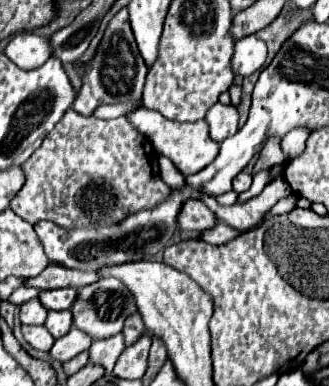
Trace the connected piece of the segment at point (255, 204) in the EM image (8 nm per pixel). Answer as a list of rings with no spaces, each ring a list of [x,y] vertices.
[[[277,178],[273,180],[271,184],[265,186],[265,190],[251,198],[249,202],[243,202],[243,204],[233,204],[233,206],[219,206],[215,202],[215,198],[211,196],[203,196],[203,202],[217,214],[217,218],[239,230],[239,232],[247,232],[251,230],[255,224],[259,224],[263,220],[263,216],[285,196],[291,194],[291,188],[287,186],[287,182],[283,178]]]

